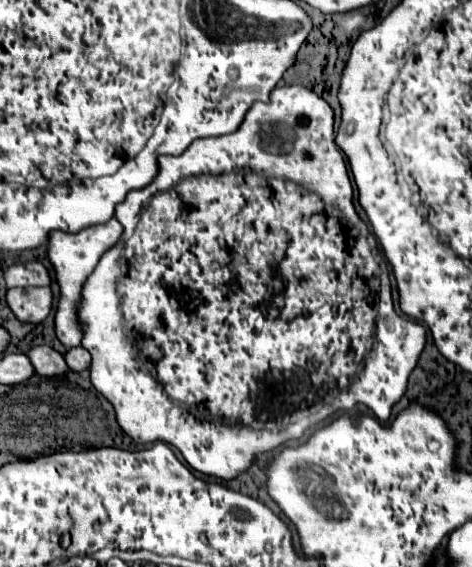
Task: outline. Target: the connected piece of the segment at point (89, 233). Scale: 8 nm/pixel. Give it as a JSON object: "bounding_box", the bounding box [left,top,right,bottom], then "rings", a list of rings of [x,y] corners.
{"bounding_box":[47,218,123,348],"rings":[[[111,218],[105,224],[89,226],[87,230],[81,230],[75,234],[67,234],[67,232],[59,232],[59,230],[53,230],[49,234],[47,256],[55,270],[55,278],[59,284],[55,334],[57,334],[57,340],[67,348],[79,346],[79,326],[75,326],[75,302],[79,302],[79,290],[83,288],[83,278],[87,278],[87,274],[91,274],[91,270],[95,270],[99,258],[103,256],[103,250],[107,250],[107,246],[113,246],[119,240],[121,232],[123,230],[121,230],[119,222],[115,218]]]}

